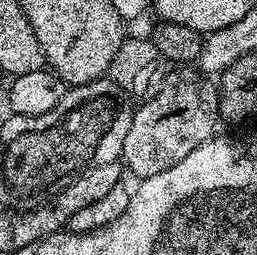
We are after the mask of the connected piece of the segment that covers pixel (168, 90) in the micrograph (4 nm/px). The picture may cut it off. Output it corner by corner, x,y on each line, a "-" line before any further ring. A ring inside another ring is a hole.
177,68
166,73
159,92
144,99
134,109
133,123
127,128
127,140
123,140
120,161
124,169
140,180
159,176
179,164
179,160
195,152
218,133
219,96
212,77
201,73
197,68

